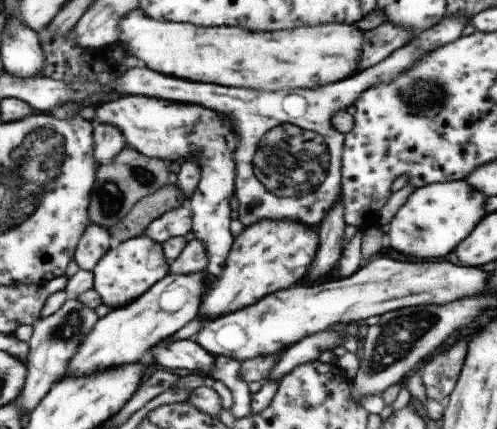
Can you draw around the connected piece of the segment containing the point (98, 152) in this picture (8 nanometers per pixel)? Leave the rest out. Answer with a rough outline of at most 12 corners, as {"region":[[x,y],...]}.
{"region":[[94,120],[93,157],[107,163],[124,149],[118,127]]}

